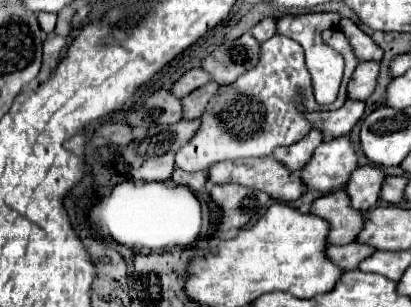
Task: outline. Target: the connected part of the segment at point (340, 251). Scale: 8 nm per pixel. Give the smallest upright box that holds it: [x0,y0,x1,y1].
[328,244,376,270]

